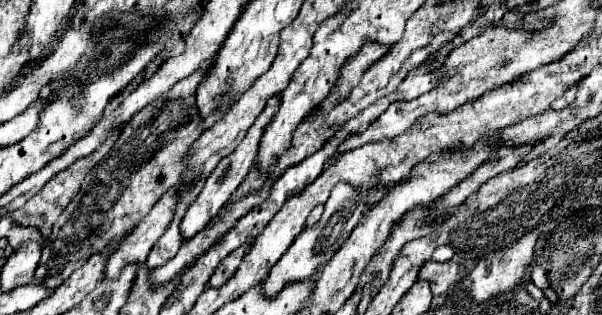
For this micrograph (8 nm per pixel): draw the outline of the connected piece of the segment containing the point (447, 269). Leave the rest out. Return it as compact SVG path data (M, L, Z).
M449 260L449 262L425 262L421 272L419 272L419 280L429 280L431 282L431 292L433 296L439 296L443 292L447 292L459 274L459 264Z

